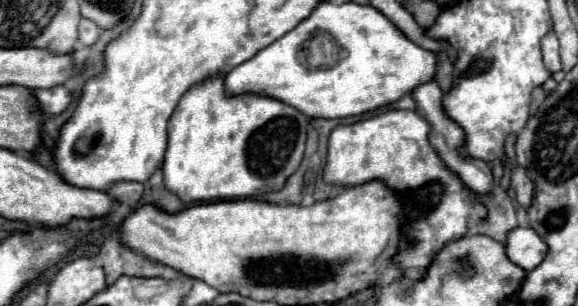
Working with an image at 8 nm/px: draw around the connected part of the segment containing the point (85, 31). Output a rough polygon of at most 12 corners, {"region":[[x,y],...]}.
{"region":[[90,19],[80,21],[78,41],[96,43],[100,27]]}

